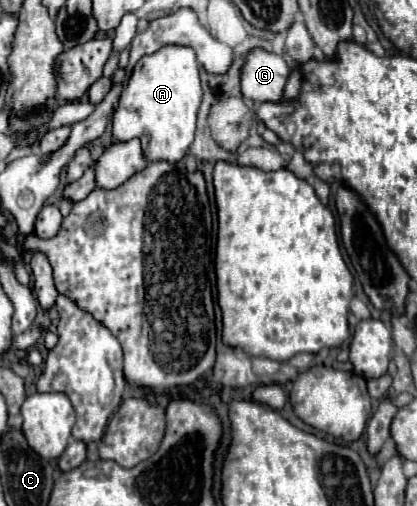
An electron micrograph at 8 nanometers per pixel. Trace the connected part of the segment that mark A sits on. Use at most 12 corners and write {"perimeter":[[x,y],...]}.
{"perimeter":[[189,46],[135,64],[111,120],[147,160],[193,142],[201,80]]}

